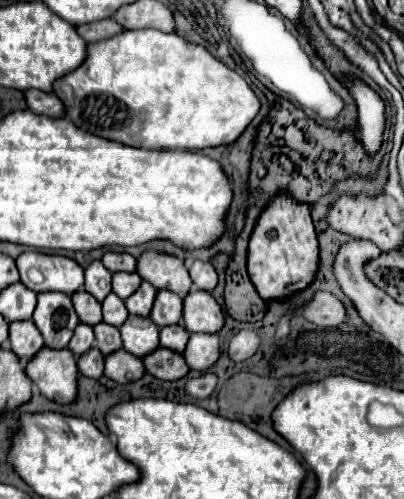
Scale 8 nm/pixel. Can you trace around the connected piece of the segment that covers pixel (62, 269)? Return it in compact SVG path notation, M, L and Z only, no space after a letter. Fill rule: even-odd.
M25 252L17 258L17 268L21 274L21 282L33 290L35 294L41 292L63 292L73 296L83 288L83 268L67 258L57 254L43 254L43 252ZM31 268L43 272L45 280L41 284L33 284L27 276Z

